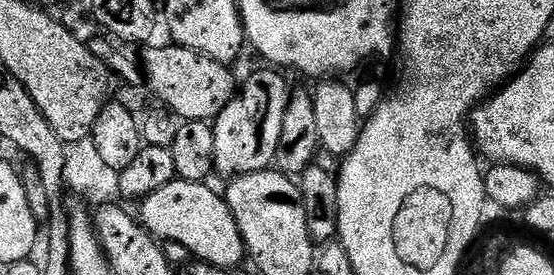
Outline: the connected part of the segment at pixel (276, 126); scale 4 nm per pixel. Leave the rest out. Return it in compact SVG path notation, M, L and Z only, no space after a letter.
M271 67L263 68L267 69L257 70L244 85L242 82L238 86L235 98L221 110L213 122L214 172L220 173L224 179L270 169L277 155L289 88L287 89L287 81L282 77L282 72Z

